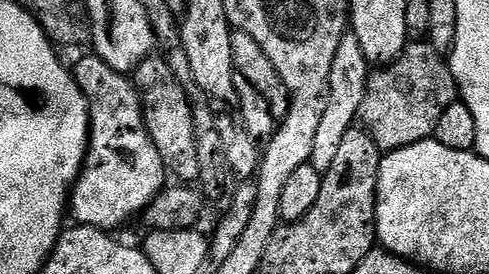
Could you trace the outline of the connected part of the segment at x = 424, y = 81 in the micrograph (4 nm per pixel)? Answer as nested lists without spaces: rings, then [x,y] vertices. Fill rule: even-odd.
[[[411,42],[404,48],[392,64],[376,67],[367,77],[365,98],[361,102],[359,120],[362,127],[377,142],[380,153],[395,152],[405,146],[420,144],[423,140],[430,140],[437,130],[437,121],[441,114],[449,110],[451,104],[456,103],[457,89],[455,79],[451,73],[451,65],[445,59],[444,53],[439,52],[429,42]]]

